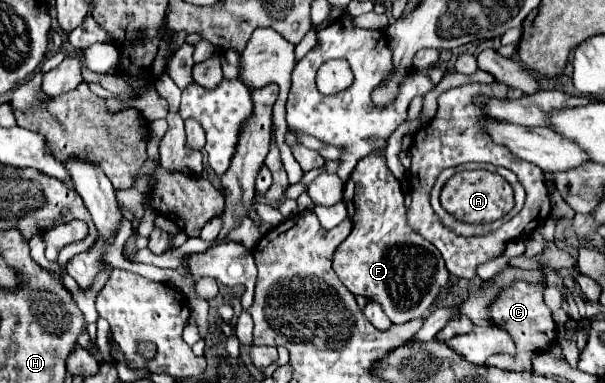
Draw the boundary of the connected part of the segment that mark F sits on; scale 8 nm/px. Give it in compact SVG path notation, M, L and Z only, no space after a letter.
M374 153L356 165L344 185L342 201L354 221L354 229L334 253L332 265L338 277L350 293L378 301L394 325L422 317L442 285L448 283L450 273L440 251L408 225L400 183L388 171L382 153Z

